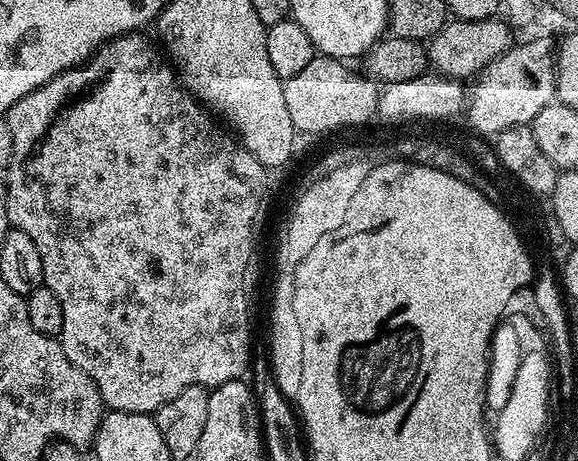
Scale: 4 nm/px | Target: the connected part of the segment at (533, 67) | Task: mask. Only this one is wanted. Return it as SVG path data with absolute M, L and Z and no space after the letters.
M552 38L516 42L475 75L466 98L466 115L480 136L495 136L506 128L526 126L556 98L556 56Z

